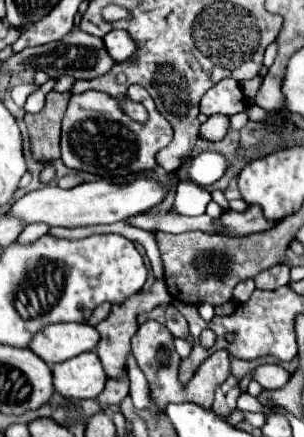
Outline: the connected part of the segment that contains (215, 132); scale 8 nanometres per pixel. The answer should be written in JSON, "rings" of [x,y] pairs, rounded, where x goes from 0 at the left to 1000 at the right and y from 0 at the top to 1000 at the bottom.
{"rings":[[[727,259],[694,263],[694,268],[661,286],[655,309],[674,314],[674,318],[694,318],[694,323],[734,318],[734,314],[747,309],[747,300],[753,300],[753,272],[753,265],[727,263]]]}

